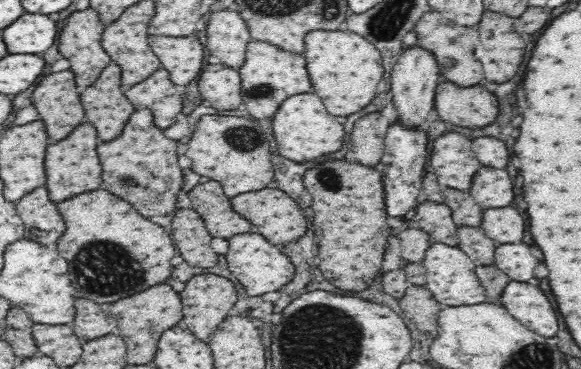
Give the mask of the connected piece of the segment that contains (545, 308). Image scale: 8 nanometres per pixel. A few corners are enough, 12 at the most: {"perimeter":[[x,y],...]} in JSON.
{"perimeter":[[510,282],[500,302],[540,336],[558,332],[558,316],[544,292]]}

